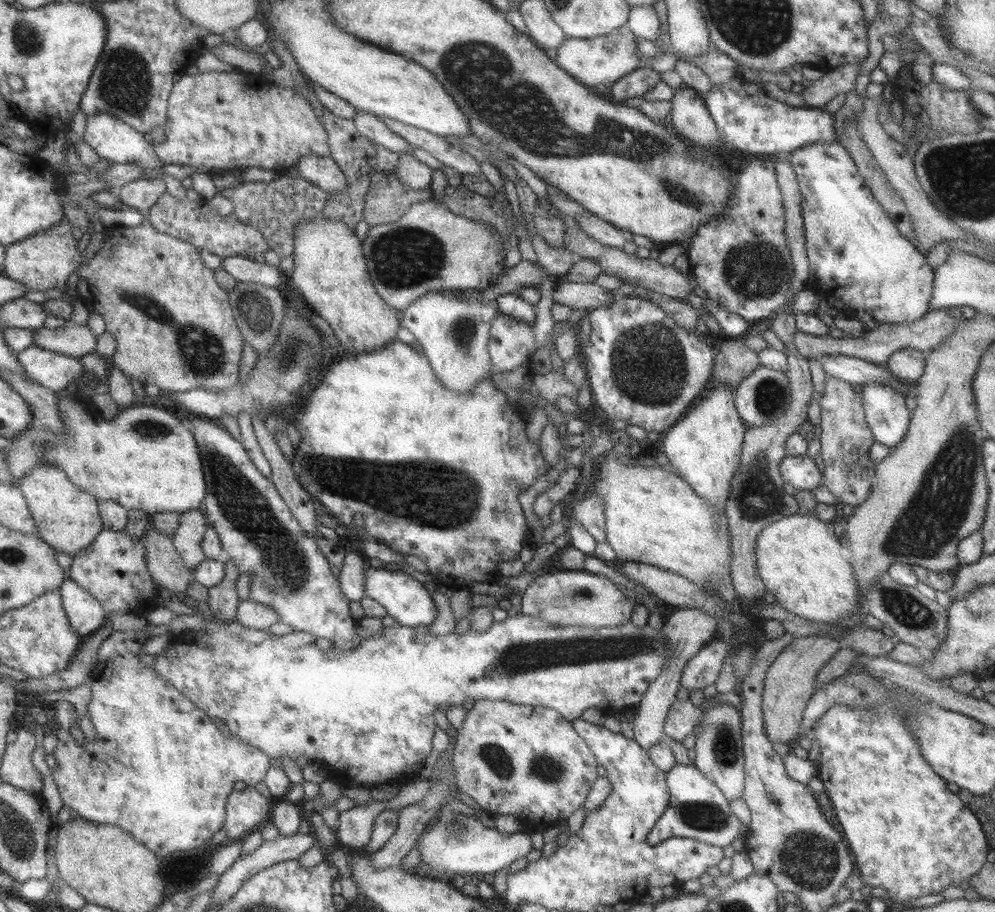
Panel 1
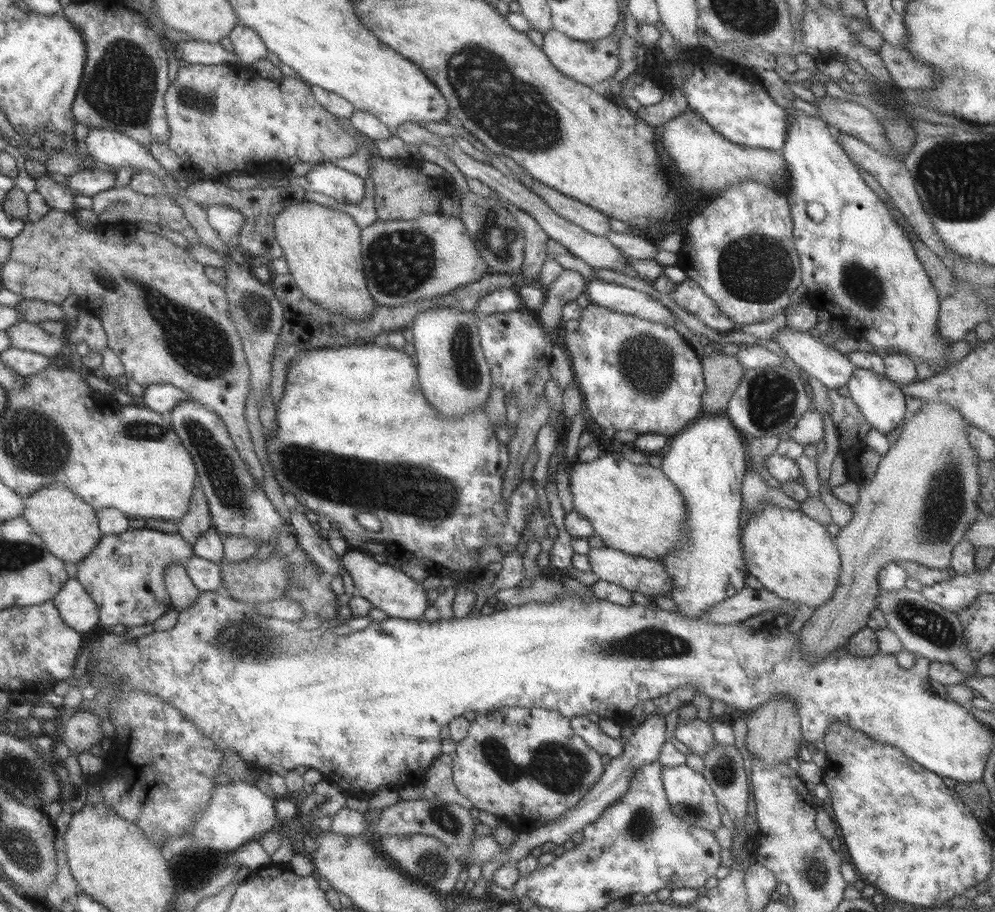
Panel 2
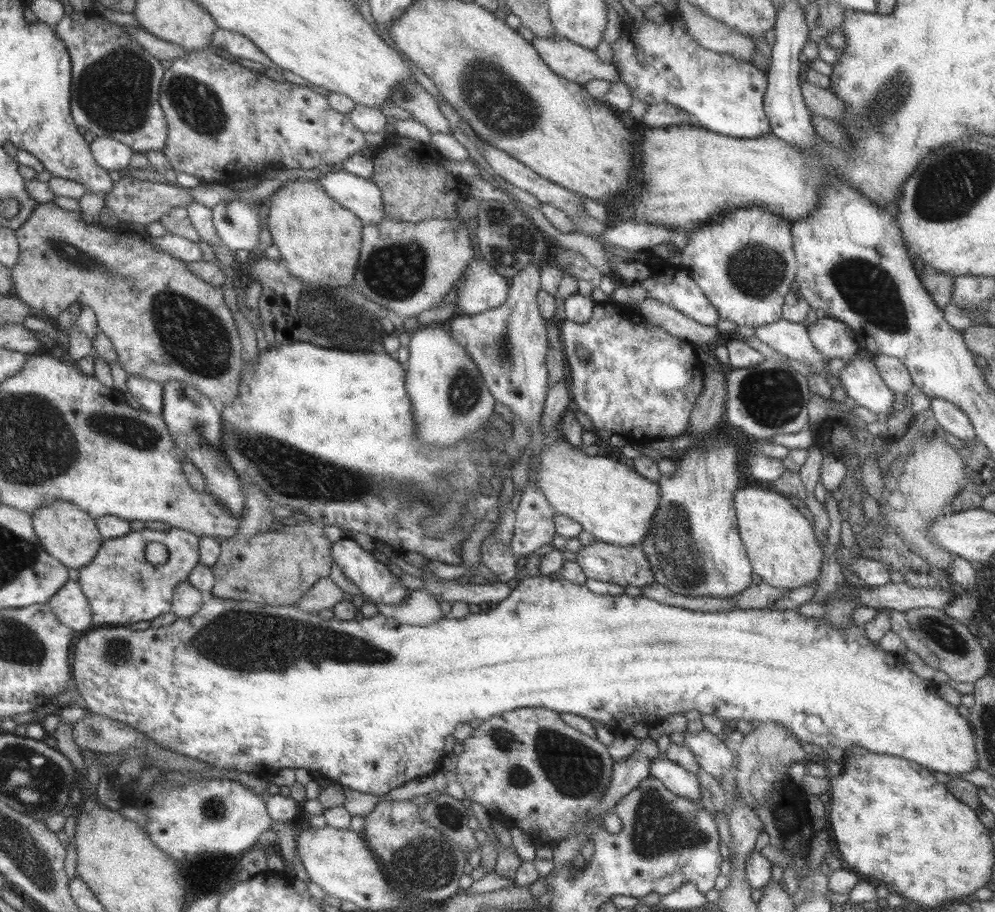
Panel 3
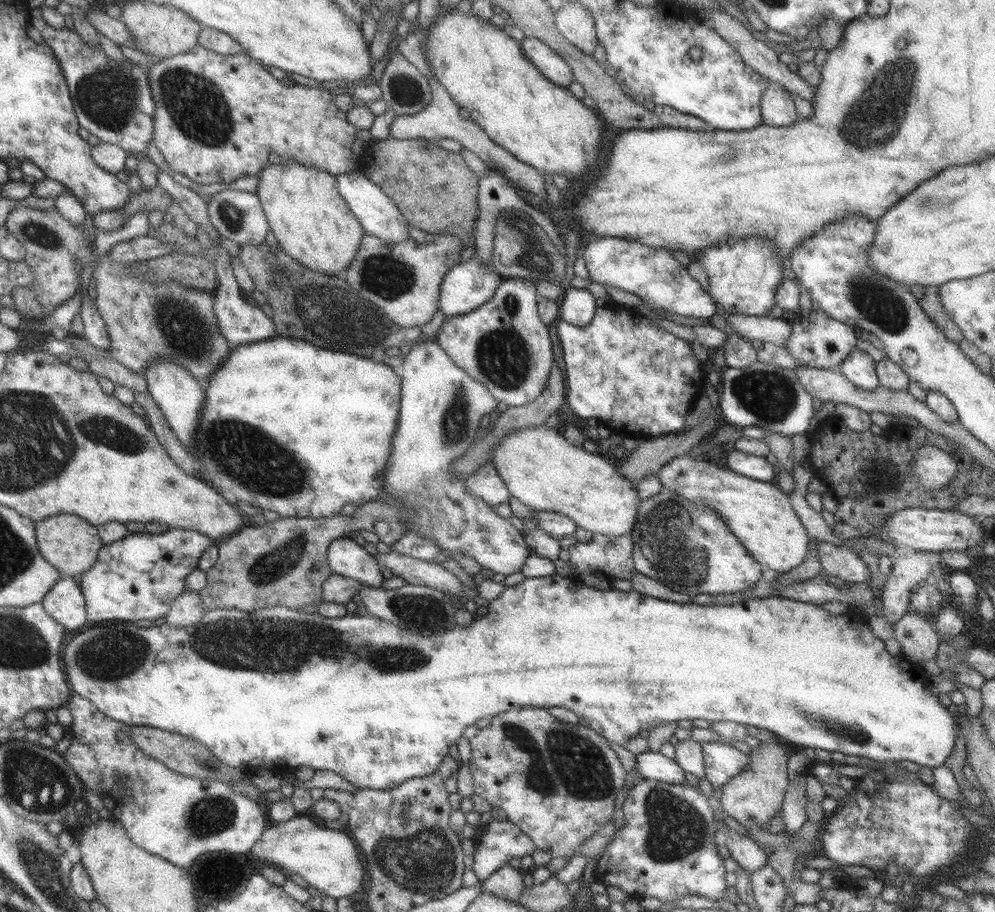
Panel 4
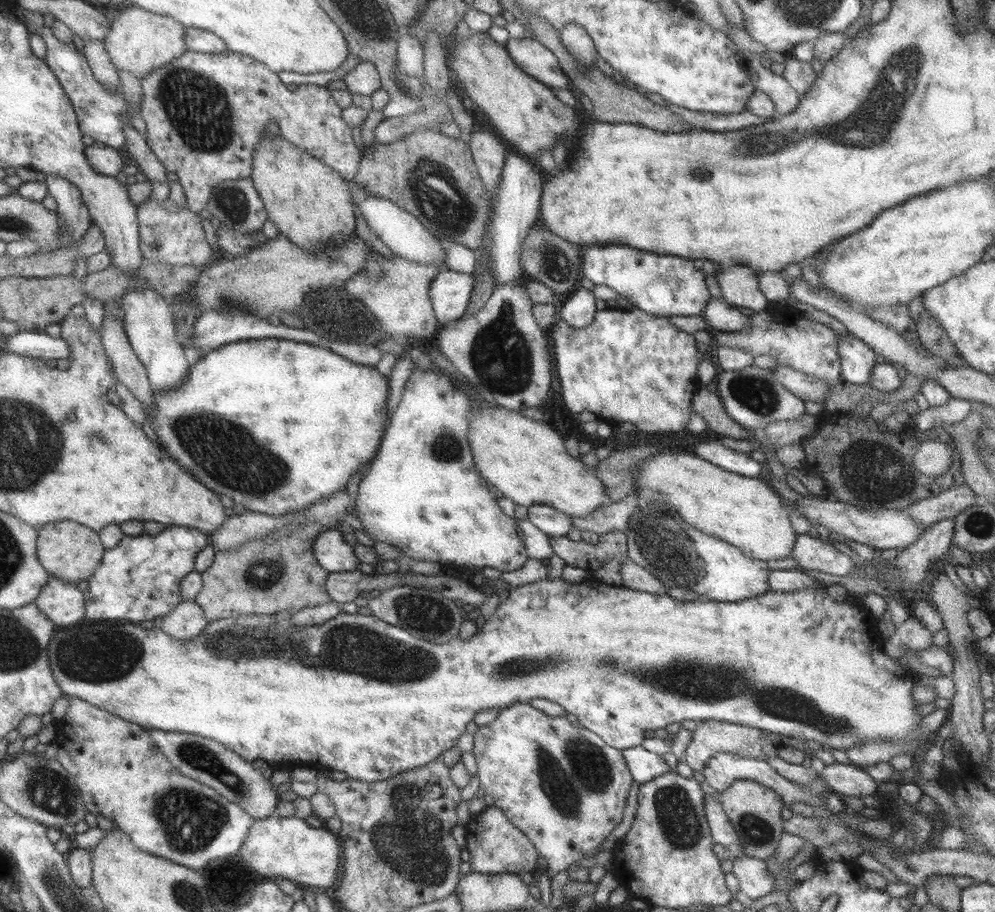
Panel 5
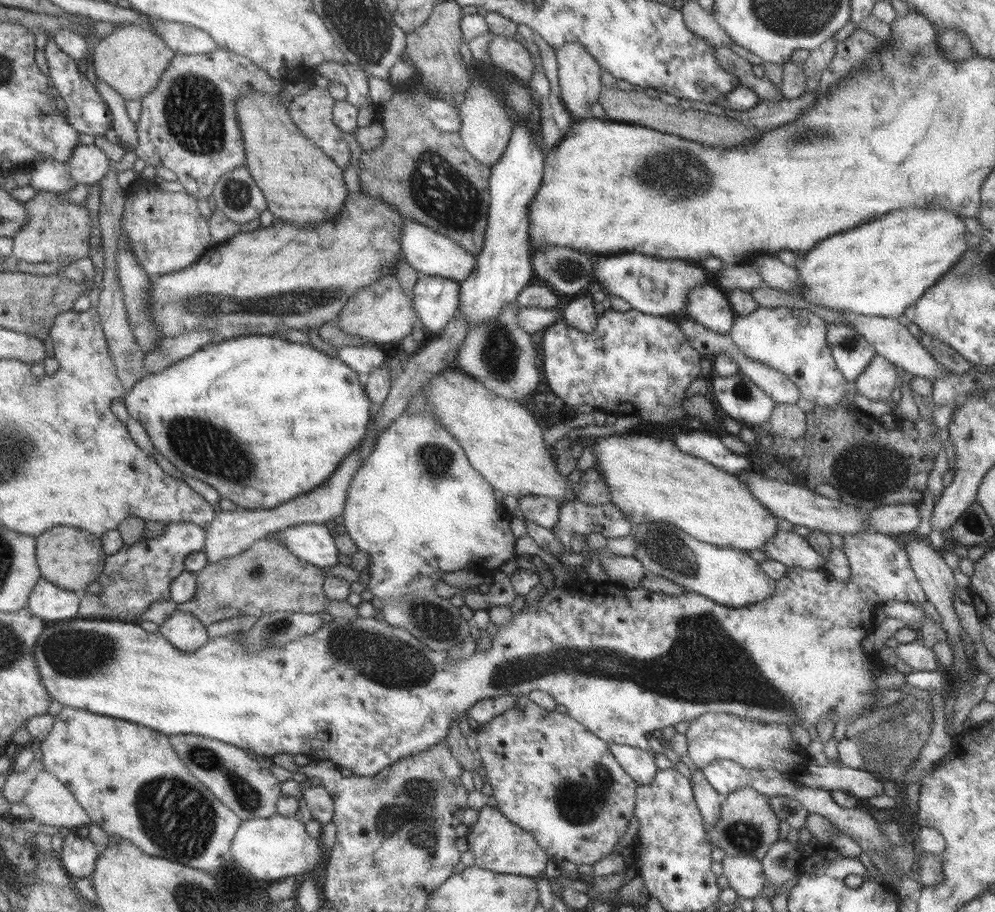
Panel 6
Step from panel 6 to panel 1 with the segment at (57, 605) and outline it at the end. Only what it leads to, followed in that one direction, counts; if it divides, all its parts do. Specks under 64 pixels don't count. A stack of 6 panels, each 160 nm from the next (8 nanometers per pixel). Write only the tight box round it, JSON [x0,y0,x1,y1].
[58,578,108,636]

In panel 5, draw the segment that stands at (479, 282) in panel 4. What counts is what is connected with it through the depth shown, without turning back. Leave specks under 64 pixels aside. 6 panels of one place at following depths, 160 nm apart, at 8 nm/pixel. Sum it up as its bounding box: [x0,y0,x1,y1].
[428,269,474,325]

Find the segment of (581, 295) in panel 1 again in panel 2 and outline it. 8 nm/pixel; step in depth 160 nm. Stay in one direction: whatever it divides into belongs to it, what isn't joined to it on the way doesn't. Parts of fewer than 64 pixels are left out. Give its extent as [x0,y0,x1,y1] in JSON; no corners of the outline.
[584,278,674,326]

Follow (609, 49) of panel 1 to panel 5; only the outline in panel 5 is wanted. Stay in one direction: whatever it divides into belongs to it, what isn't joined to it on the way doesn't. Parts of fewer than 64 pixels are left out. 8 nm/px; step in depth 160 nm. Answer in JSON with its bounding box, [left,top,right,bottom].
[504,36,570,90]

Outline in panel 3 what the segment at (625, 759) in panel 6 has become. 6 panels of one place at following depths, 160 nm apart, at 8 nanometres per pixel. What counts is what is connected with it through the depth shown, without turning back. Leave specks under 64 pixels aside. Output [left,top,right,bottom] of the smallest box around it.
[648,756,700,804]

